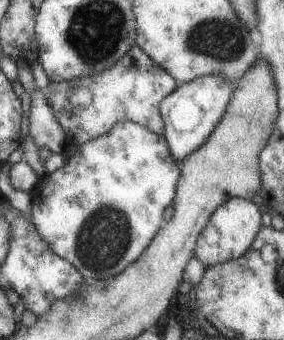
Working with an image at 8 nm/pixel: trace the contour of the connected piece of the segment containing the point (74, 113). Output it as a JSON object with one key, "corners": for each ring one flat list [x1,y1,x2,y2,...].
{"corners":[[135,43,121,60,110,69,102,73,79,77,71,81,50,83,50,98,47,99,52,108,55,118,64,128,68,136,69,150,79,144,87,142,92,138,109,133,118,122,134,122,136,125,144,126,155,134,162,135,164,120,158,109,159,103,169,96,178,87,178,82,163,68,157,65,141,50]]}

